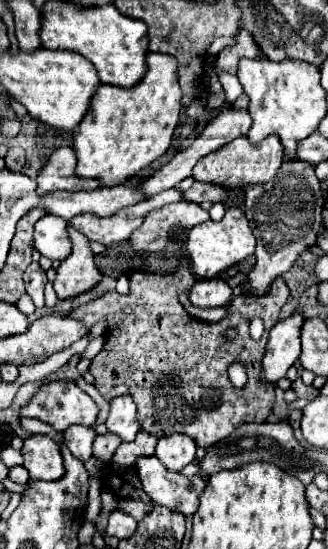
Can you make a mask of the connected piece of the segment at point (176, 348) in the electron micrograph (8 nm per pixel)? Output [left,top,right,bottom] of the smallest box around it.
[68,234,290,448]

